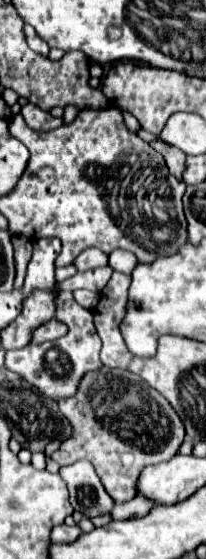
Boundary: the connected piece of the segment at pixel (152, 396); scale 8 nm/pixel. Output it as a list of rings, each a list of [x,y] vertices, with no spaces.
[[[102,366],[82,376],[78,392],[68,400],[60,400],[60,410],[72,422],[74,434],[50,458],[60,466],[82,458],[90,460],[106,492],[116,502],[132,500],[140,470],[170,460],[184,438],[184,424],[170,402],[140,380],[140,376],[124,374],[116,368]]]

